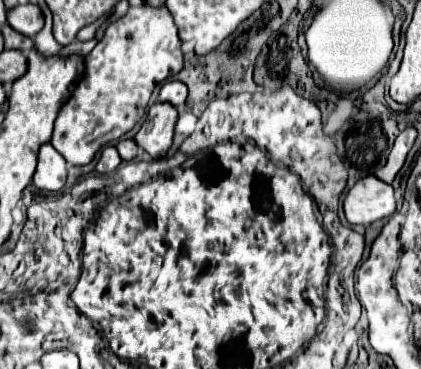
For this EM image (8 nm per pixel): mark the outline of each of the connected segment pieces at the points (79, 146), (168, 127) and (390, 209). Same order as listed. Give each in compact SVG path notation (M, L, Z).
M146 4L138 8L130 8L126 16L114 20L102 40L94 46L94 50L86 56L86 72L84 78L78 82L74 94L70 100L60 108L56 124L54 124L54 138L52 146L66 158L68 164L74 166L86 166L88 162L94 160L96 152L104 148L106 144L118 140L126 132L130 132L136 122L140 122L146 114L148 100L152 96L152 90L156 88L158 82L164 82L172 74L176 74L182 68L182 52L180 52L180 38L178 30L174 26L172 14L162 8L150 8Z
M158 102L148 110L148 118L136 134L138 146L142 146L152 158L164 158L172 146L174 126L178 120L178 110L172 104Z
M374 174L358 180L344 198L344 214L350 224L368 226L380 218L392 216L396 210L394 190Z

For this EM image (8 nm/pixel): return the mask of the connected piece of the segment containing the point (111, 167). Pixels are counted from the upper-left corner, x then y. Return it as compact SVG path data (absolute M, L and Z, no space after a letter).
M106 146L102 150L102 156L100 156L98 164L96 164L96 170L100 174L108 174L108 172L114 172L120 166L120 162L122 162L122 158L120 158L116 146Z

